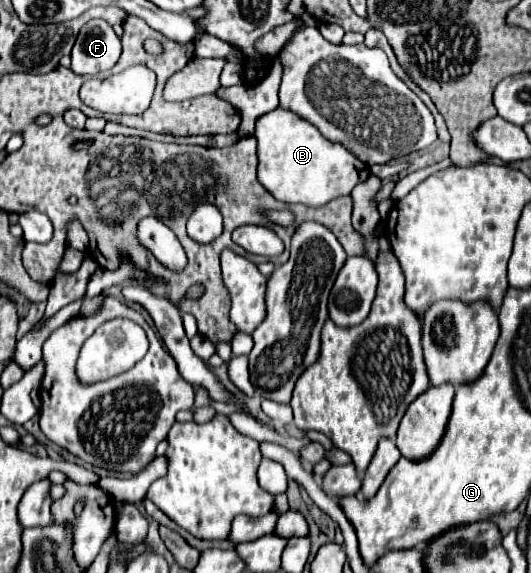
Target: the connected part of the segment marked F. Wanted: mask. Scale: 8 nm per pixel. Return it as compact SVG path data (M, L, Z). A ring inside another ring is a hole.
M103 19L85 23L71 51L71 71L75 75L95 75L111 69L121 55L121 41Z

